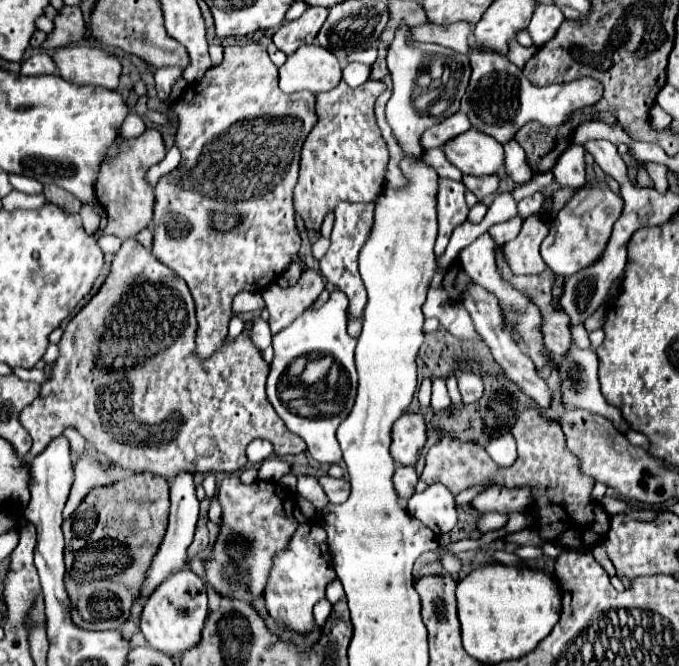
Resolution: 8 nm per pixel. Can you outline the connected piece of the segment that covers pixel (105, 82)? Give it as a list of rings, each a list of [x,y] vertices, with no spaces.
[[[73,44],[57,48],[53,52],[53,62],[63,80],[71,84],[91,84],[101,88],[117,88],[121,62],[101,48],[91,48],[87,44]]]

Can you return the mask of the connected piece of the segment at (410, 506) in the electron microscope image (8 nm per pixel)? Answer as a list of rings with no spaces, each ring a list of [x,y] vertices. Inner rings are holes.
[[[431,484],[425,492],[413,494],[407,502],[407,512],[435,534],[447,534],[457,524],[453,494],[443,484]]]

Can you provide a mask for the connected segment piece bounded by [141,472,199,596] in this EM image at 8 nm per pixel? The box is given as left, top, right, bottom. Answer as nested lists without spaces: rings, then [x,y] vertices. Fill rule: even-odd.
[[[181,472],[177,474],[171,482],[169,482],[169,496],[171,496],[171,512],[169,512],[169,526],[167,526],[167,534],[163,538],[163,544],[157,552],[157,556],[153,558],[153,564],[147,572],[147,580],[141,588],[141,594],[151,594],[153,588],[157,584],[161,584],[167,576],[171,576],[175,570],[181,570],[187,562],[187,548],[193,542],[193,534],[195,534],[195,524],[197,524],[197,514],[199,514],[199,500],[195,496],[195,484],[193,484],[193,476],[189,472]]]

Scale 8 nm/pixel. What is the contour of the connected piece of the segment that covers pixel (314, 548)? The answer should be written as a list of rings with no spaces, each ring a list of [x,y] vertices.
[[[299,524],[295,534],[289,540],[289,548],[285,552],[279,552],[273,558],[269,580],[265,584],[265,602],[267,612],[291,626],[295,632],[307,632],[313,626],[313,606],[325,596],[327,582],[335,578],[333,562],[327,548],[327,536],[325,528],[321,524]]]

